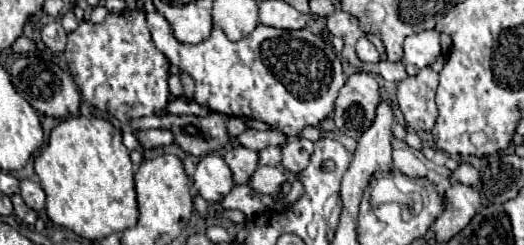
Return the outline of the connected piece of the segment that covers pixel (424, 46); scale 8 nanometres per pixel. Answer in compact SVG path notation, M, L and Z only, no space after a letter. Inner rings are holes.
M435 29L431 31L421 31L415 35L409 35L403 45L403 59L401 63L405 65L407 75L417 75L423 67L431 65L435 57L441 53L439 45L439 33Z

